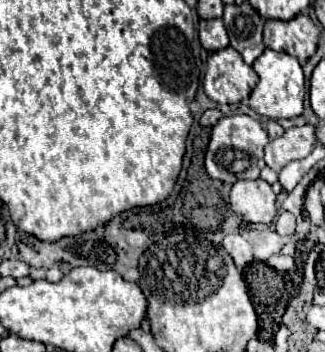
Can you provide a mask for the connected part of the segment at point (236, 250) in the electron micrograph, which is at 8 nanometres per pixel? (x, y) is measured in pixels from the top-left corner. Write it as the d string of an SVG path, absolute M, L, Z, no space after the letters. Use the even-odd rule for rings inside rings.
M228 234L222 242L222 248L232 256L238 270L244 270L252 260L252 246L240 234Z

